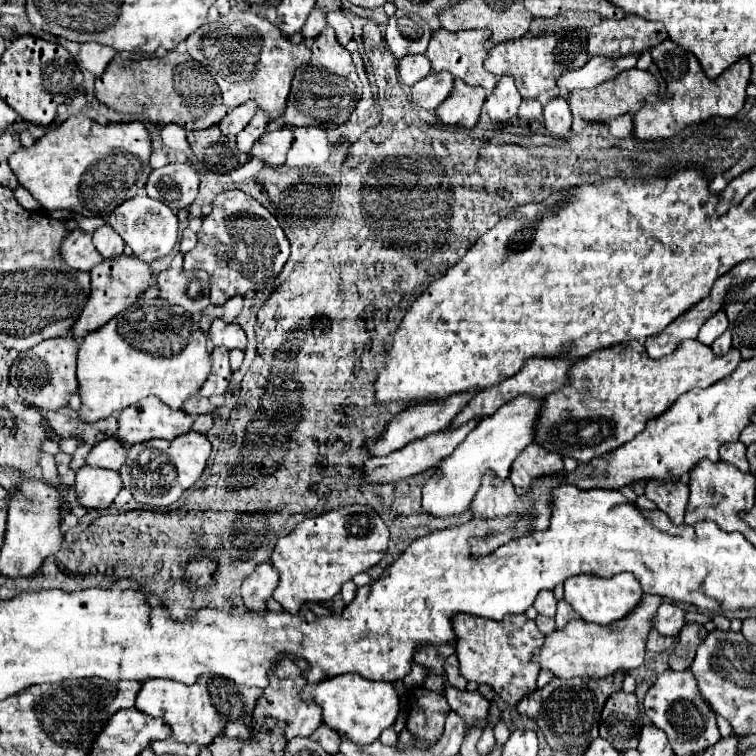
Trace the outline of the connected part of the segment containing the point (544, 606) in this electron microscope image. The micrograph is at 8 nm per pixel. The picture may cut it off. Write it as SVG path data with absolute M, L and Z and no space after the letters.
M543 590L543 592L537 594L537 600L535 600L533 606L543 616L555 616L555 604L557 604L557 600L555 600L553 592L551 590Z

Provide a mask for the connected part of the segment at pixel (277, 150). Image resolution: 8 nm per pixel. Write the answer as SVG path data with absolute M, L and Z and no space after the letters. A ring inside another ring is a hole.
M281 126L273 132L265 132L251 148L251 156L259 156L267 166L281 166L287 160L287 152L293 142L293 126Z

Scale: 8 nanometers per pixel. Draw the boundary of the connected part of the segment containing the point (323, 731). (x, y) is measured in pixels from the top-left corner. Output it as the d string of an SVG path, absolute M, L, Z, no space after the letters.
M321 724L309 738L315 738L315 742L319 742L329 754L335 754L339 750L339 736L327 724Z

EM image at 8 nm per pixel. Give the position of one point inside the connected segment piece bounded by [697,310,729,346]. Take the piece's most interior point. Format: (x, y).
(717, 324)

